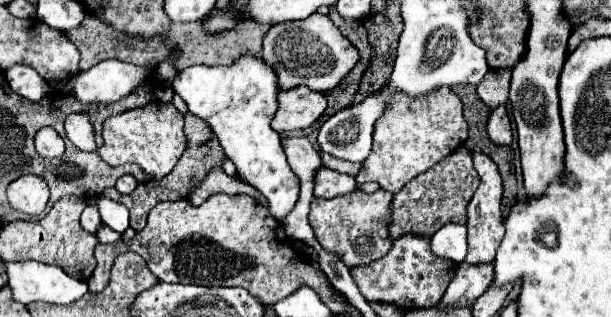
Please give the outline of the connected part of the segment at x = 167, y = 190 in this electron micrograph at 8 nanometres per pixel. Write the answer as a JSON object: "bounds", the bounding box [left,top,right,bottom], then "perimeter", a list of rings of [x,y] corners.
{"bounds":[104,114,226,232],"perimeter":[[[186,114],[184,120],[186,120],[184,132],[186,132],[188,144],[186,144],[186,152],[182,154],[182,160],[178,160],[178,164],[174,166],[174,172],[170,172],[170,176],[164,176],[162,180],[156,180],[156,182],[140,184],[140,186],[138,186],[132,194],[128,194],[128,196],[118,194],[116,188],[106,188],[106,192],[104,192],[104,196],[112,198],[112,200],[116,200],[116,202],[122,202],[122,204],[130,210],[130,228],[134,228],[136,232],[146,226],[146,216],[148,216],[148,212],[150,212],[158,202],[164,202],[164,200],[182,200],[182,198],[186,198],[186,196],[190,194],[190,190],[192,190],[194,186],[198,186],[198,184],[206,178],[206,174],[210,172],[210,168],[212,168],[212,166],[222,166],[222,162],[224,162],[224,158],[226,158],[224,152],[222,152],[222,148],[218,146],[216,136],[212,134],[210,126],[208,126],[204,120],[196,118],[194,114]]]}

